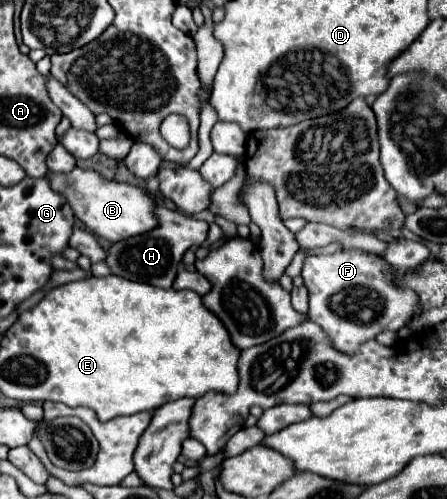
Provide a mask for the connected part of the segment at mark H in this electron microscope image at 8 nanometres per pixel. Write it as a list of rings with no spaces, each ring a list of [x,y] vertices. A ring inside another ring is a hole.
[[[158,207],[156,215],[160,221],[158,229],[154,229],[146,235],[138,235],[138,237],[114,243],[108,251],[106,263],[110,265],[114,275],[126,277],[130,281],[140,281],[140,283],[156,285],[162,289],[170,289],[176,279],[176,271],[180,267],[184,251],[190,249],[192,245],[202,245],[206,241],[208,223],[194,219],[190,215],[184,215],[182,211],[172,211],[166,207]],[[126,261],[128,261],[128,265],[126,265]]]

